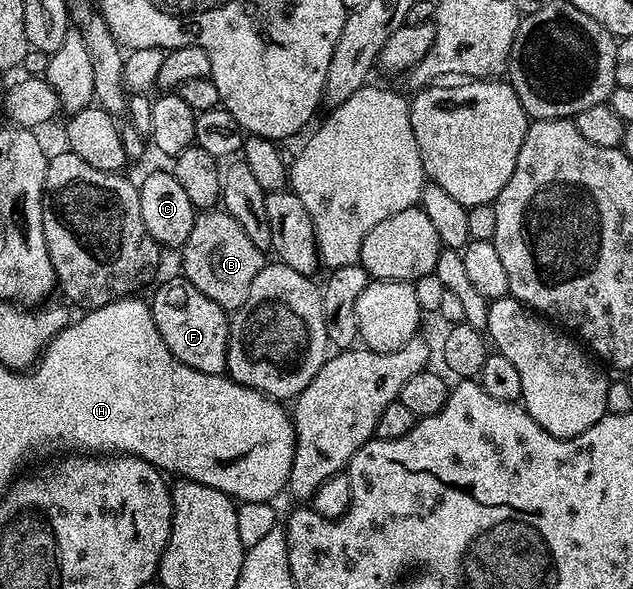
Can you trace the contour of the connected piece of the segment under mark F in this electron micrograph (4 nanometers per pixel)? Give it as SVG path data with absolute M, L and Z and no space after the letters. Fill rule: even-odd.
M183 278L168 280L155 285L156 293L150 299L154 326L162 334L162 342L178 362L198 370L202 374L225 375L228 366L228 322L229 313L218 302L210 302L202 290Z

